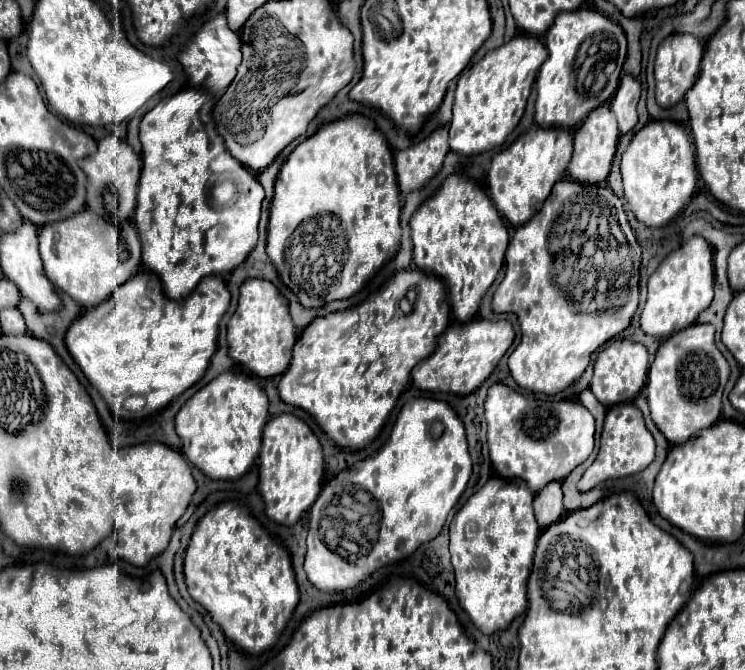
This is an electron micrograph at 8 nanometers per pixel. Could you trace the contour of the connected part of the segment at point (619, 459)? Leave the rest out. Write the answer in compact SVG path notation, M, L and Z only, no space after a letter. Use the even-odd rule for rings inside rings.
M630 402L616 404L616 406L608 408L608 412L606 412L598 456L596 456L594 464L580 478L578 490L588 492L594 486L602 484L604 480L616 480L616 478L624 478L624 476L630 476L630 474L638 474L652 460L654 460L654 438L648 432L648 428L644 426L642 412Z

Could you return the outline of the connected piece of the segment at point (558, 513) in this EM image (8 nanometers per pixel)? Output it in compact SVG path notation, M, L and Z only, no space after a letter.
M550 482L534 496L534 514L542 530L546 530L550 524L558 522L564 516L560 482Z

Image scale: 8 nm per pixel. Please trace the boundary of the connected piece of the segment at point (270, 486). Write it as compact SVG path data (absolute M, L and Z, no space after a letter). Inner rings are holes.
M292 414L274 416L264 428L260 450L258 490L264 498L264 514L282 526L294 526L302 518L302 514L316 502L316 496L322 490L322 476L322 446L308 424Z

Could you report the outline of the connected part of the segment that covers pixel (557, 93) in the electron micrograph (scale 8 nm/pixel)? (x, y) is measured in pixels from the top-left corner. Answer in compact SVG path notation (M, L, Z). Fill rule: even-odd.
M572 10L572 12L560 12L552 24L552 28L546 34L546 48L550 52L548 60L542 64L538 80L536 80L536 124L538 126L556 126L556 128L576 128L582 124L582 120L598 106L604 106L612 100L618 84L620 84L620 72L622 64L626 60L626 34L620 30L618 24L602 16L594 10Z

